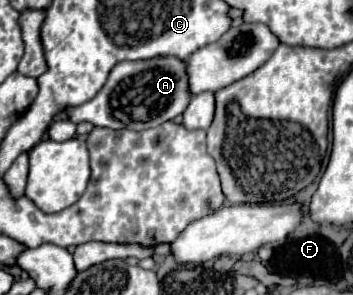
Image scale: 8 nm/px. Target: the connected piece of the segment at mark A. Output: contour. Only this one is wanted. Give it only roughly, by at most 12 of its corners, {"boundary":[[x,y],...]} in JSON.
{"boundary":[[188,60],[118,62],[64,114],[112,130],[156,128],[190,104]]}

